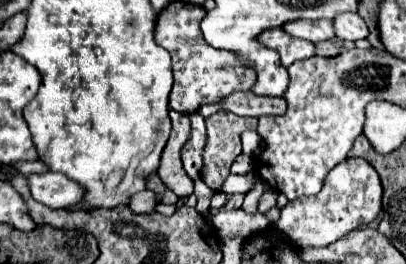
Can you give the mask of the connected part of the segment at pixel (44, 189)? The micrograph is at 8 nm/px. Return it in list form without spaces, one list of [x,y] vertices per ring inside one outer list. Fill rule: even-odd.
[[[48,171],[42,175],[28,175],[28,183],[32,197],[50,209],[68,209],[80,205],[84,199],[84,187],[64,173]]]

